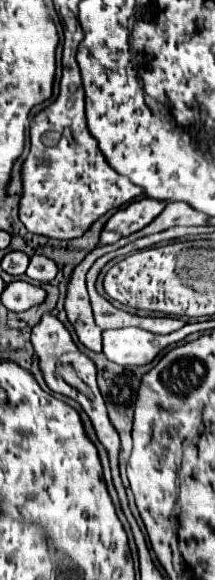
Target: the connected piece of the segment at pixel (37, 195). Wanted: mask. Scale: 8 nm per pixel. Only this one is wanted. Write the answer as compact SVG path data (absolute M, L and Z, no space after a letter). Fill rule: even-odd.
M76 25L74 33L66 31L65 39L60 97L50 107L40 111L32 121L32 149L22 167L24 193L20 199L20 221L26 225L26 229L30 233L62 241L82 237L98 217L102 217L110 209L122 207L124 203L144 193L126 177L112 171L104 155L100 155L96 139L92 139L86 127L84 91L80 81L80 69L76 63L76 49L84 39L82 29ZM48 129L50 147L46 141ZM64 129L72 131L72 139L64 135Z

